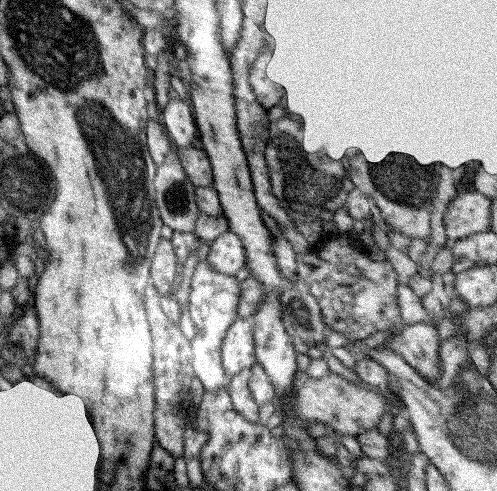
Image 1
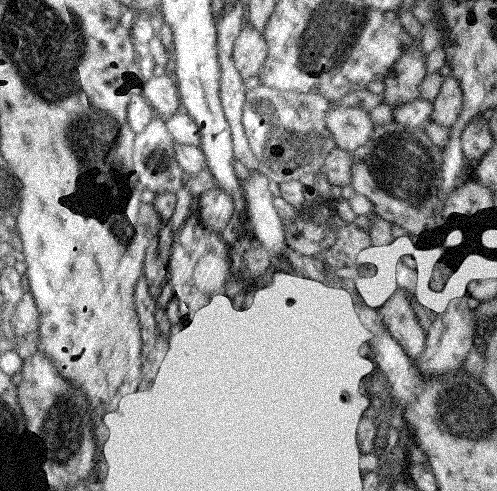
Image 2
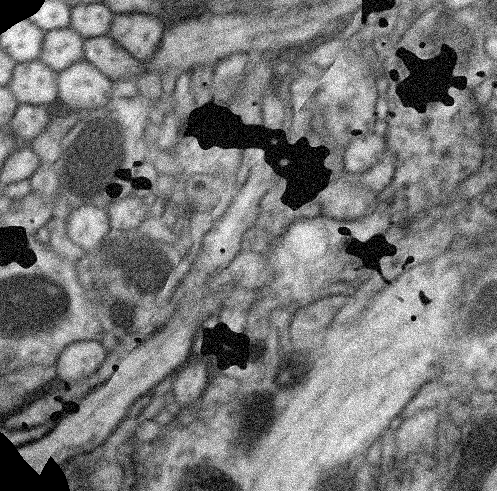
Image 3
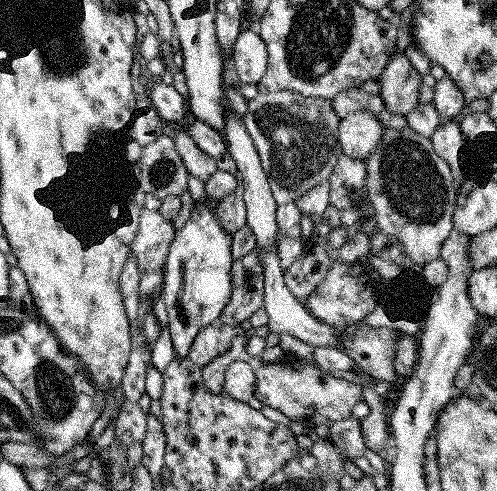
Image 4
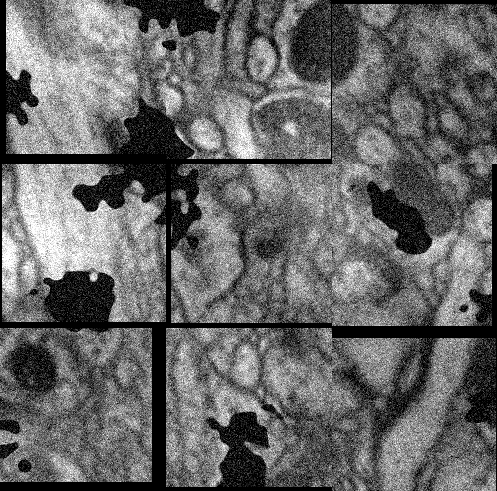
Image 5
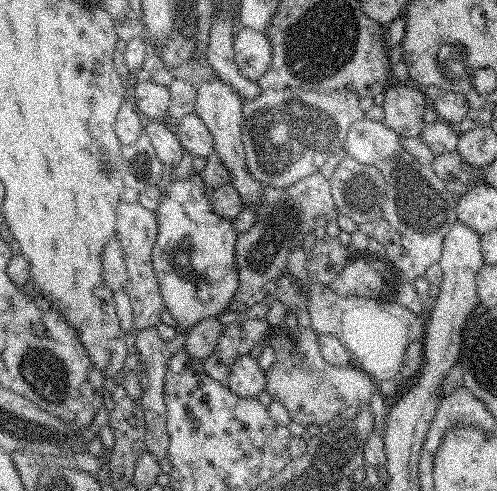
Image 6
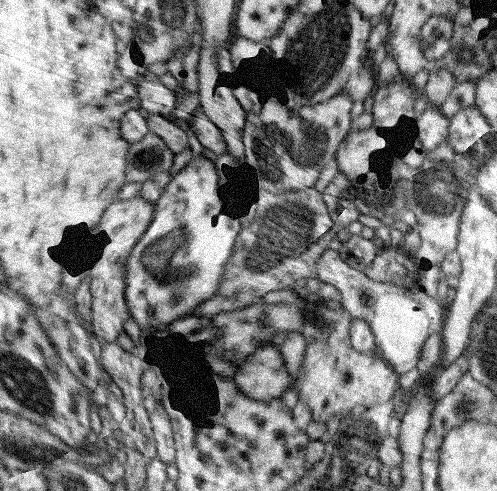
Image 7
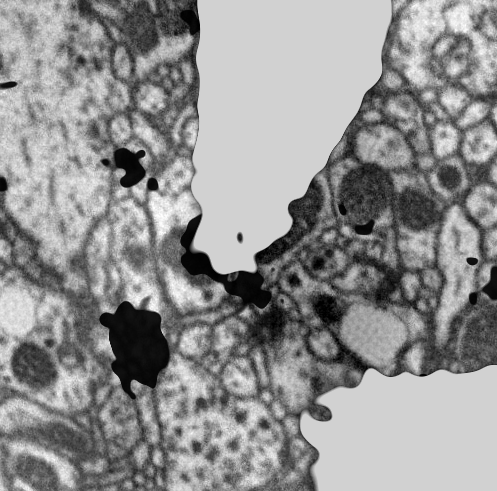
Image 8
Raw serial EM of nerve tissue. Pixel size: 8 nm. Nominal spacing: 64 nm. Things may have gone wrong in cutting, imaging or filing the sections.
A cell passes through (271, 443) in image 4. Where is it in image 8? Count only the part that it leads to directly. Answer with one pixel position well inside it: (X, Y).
(218, 449)

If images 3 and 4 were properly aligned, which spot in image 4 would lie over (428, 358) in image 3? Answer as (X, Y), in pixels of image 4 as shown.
(52, 319)

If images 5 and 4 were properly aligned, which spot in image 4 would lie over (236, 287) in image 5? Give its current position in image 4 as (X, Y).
(223, 315)

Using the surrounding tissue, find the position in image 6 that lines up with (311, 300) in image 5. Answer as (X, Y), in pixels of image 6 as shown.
(309, 311)

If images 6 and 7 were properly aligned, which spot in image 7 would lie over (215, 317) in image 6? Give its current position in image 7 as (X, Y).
(178, 326)

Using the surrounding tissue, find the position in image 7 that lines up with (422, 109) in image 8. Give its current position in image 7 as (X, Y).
(410, 99)

